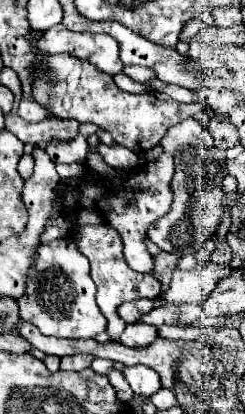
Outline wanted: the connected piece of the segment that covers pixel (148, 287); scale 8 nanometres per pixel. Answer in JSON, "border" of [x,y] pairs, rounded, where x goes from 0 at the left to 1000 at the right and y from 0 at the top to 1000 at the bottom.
{"border":[[[404,541],[404,546],[347,546],[347,551],[306,551],[298,560],[298,580],[322,594],[322,609],[339,618],[355,618],[355,628],[371,633],[371,671],[396,691],[396,734],[420,754],[420,763],[437,768],[437,807],[453,812],[453,826],[486,826],[510,787],[494,778],[494,768],[478,763],[478,744],[502,729],[543,729],[567,725],[576,715],[624,715],[641,720],[657,710],[657,686],[633,671],[633,662],[567,662],[543,647],[518,643],[510,623],[502,623],[502,589],[486,565],[437,546],[437,541]]]}

